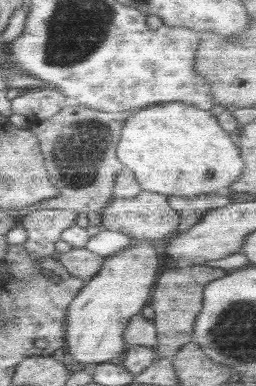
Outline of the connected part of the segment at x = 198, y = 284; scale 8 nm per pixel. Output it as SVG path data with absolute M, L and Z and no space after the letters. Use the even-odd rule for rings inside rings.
M189 266L189 268L175 267L164 271L150 293L149 304L156 316L153 321L157 334L156 358L167 358L177 352L194 339L192 336L196 318L203 306L203 288L212 280L225 276L227 270L209 268L209 266Z

